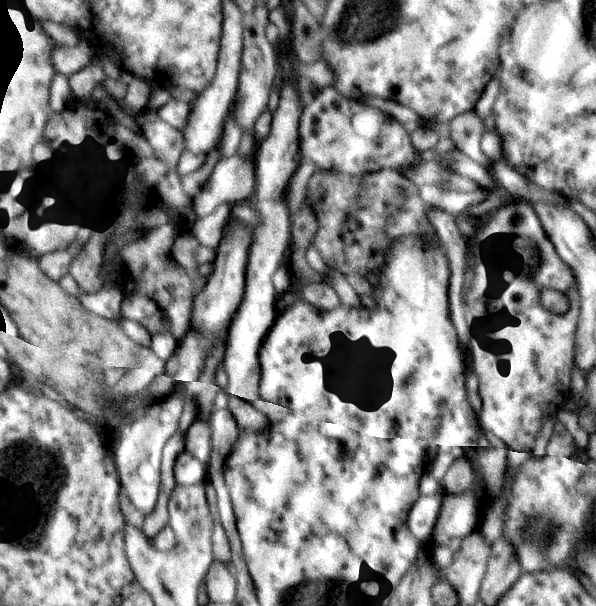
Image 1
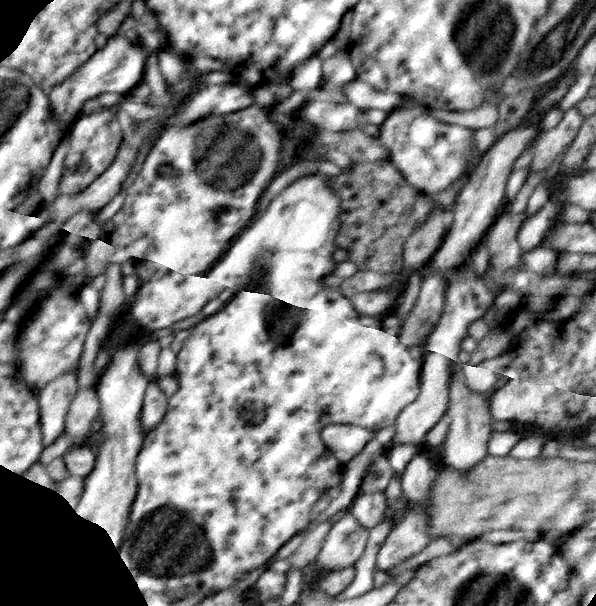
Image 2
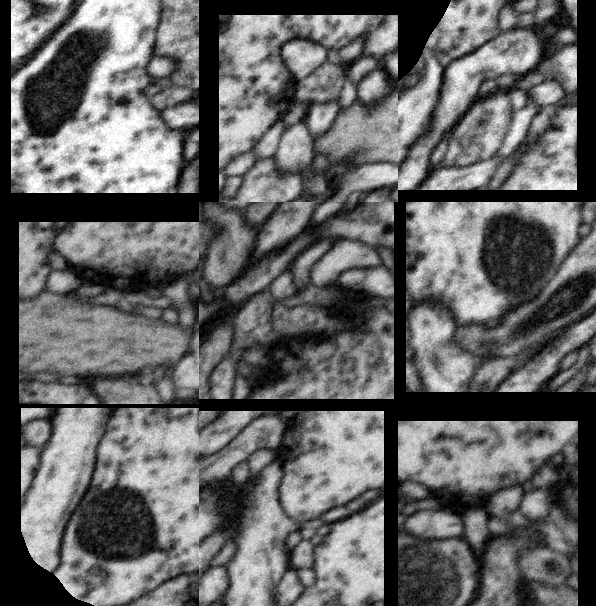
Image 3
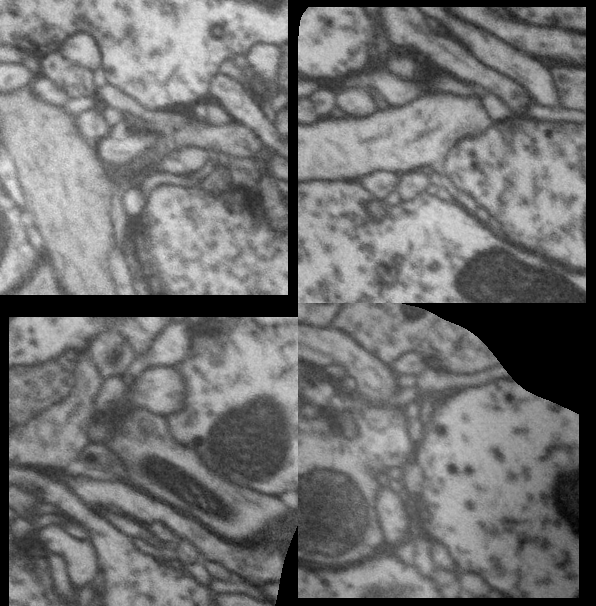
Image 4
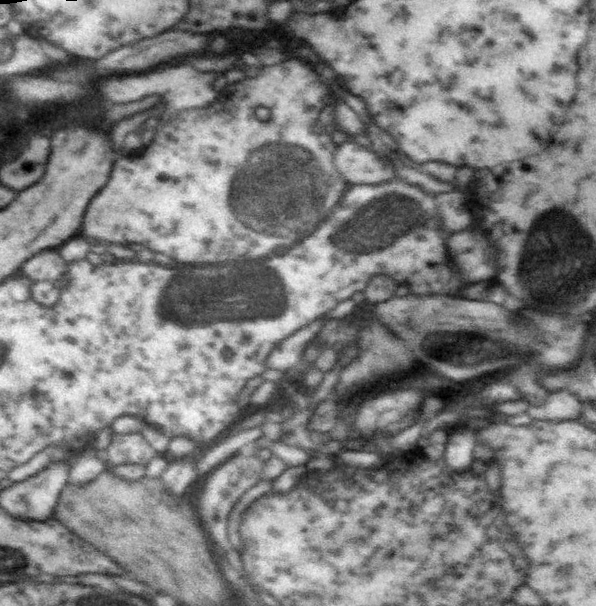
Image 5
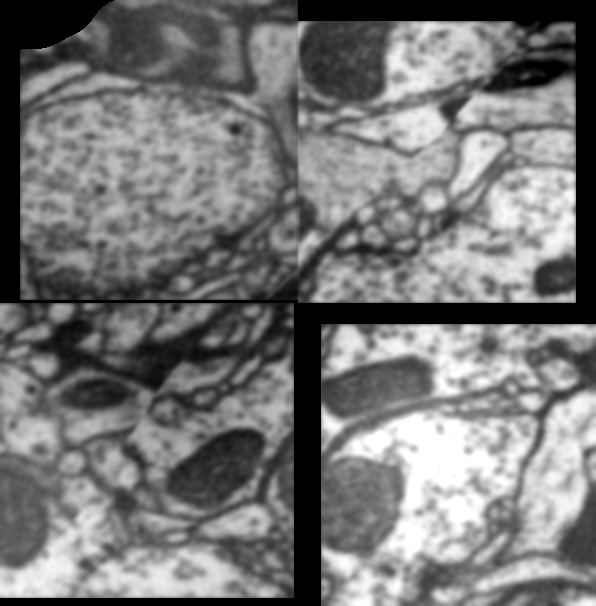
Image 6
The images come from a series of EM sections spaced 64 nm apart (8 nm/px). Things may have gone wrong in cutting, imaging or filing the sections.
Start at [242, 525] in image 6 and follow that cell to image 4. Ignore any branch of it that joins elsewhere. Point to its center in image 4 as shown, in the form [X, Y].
[394, 521]

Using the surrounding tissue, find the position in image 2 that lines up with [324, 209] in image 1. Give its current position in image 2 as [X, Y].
[410, 229]

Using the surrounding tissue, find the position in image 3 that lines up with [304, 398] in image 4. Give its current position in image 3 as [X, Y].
[502, 126]

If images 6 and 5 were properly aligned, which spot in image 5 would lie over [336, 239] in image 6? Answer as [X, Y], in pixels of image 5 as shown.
[192, 441]

